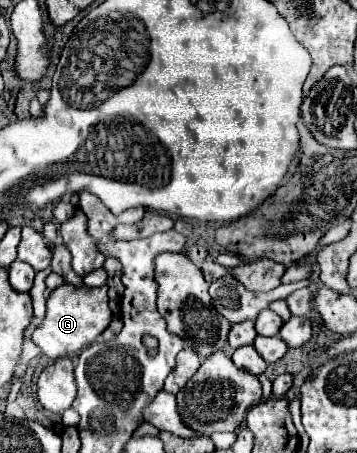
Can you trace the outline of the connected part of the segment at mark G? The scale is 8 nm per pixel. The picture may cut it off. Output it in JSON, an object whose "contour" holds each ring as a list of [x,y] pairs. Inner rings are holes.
{"contour":[[[60,285],[48,295],[46,301],[46,317],[38,329],[32,333],[32,341],[44,351],[48,359],[70,357],[80,353],[82,349],[90,347],[96,337],[110,325],[112,313],[108,307],[108,287],[70,287]]]}

